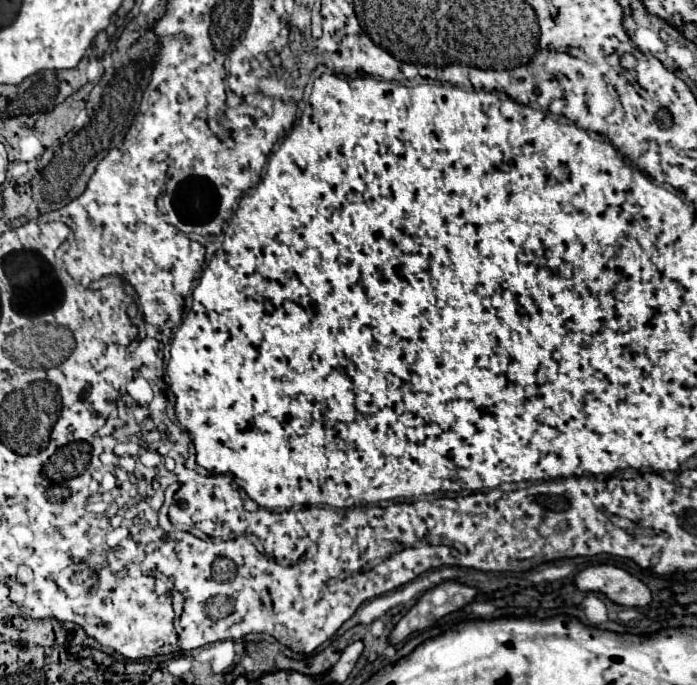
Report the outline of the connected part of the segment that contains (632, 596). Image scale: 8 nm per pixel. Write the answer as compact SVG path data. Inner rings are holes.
M589 566L575 576L575 584L583 592L601 592L621 606L645 608L651 604L649 588L639 578L617 566Z

